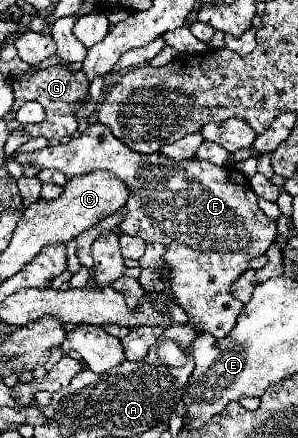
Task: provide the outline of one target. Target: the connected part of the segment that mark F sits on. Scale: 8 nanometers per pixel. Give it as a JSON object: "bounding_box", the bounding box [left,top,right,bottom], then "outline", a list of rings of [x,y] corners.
{"bounding_box":[16,122,278,338],"outline":[[[96,122],[88,124],[88,128],[82,132],[80,138],[70,140],[64,146],[48,146],[44,150],[18,154],[16,160],[20,164],[30,162],[40,168],[54,168],[66,174],[66,178],[74,178],[80,174],[88,174],[92,170],[110,170],[116,174],[122,182],[130,186],[134,192],[130,200],[126,202],[124,210],[126,216],[118,230],[130,236],[140,236],[146,242],[162,242],[166,246],[166,262],[172,268],[172,292],[178,300],[178,304],[186,310],[190,324],[200,324],[202,332],[208,332],[216,338],[224,338],[232,326],[236,324],[236,318],[242,310],[242,302],[232,296],[232,284],[250,268],[250,260],[256,256],[266,254],[268,246],[274,242],[278,230],[276,222],[270,220],[256,202],[254,192],[248,188],[248,180],[242,172],[228,166],[214,166],[206,160],[184,160],[174,162],[166,158],[164,154],[138,154],[132,152],[126,144],[122,144],[118,138],[112,136],[110,128]]]}

